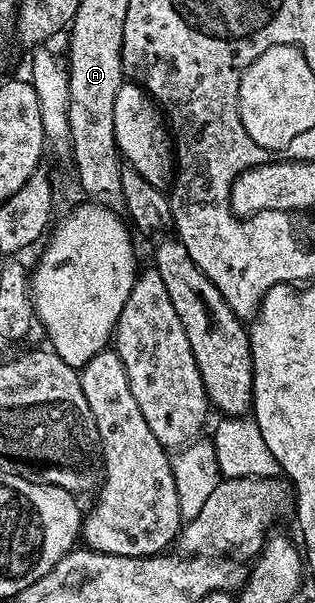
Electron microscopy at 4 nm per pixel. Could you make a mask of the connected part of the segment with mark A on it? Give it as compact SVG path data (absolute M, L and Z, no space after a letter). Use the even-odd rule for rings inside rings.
M113 19L113 23L72 23L68 28L69 55L69 124L71 125L71 164L77 170L77 183L86 191L88 198L95 203L104 203L112 211L124 212L123 181L121 168L123 156L117 149L113 109L115 93L119 93L123 76L121 74L121 46L123 45L123 21Z

